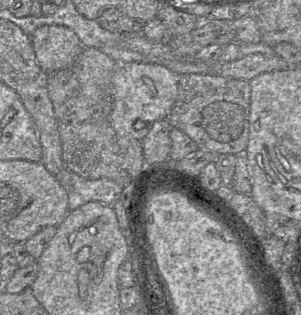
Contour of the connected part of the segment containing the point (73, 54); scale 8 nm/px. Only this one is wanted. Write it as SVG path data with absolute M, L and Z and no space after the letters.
M42 25L31 36L36 60L46 73L69 67L85 48L75 32L62 25Z

